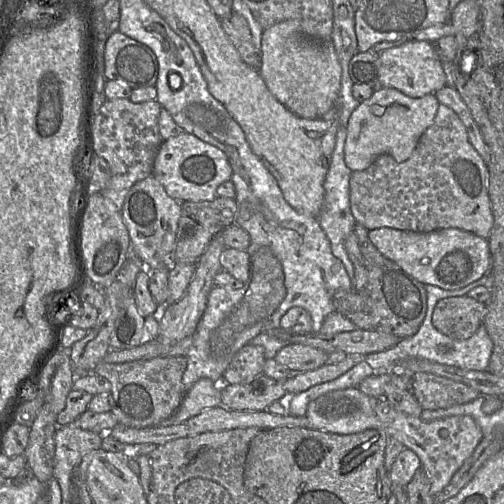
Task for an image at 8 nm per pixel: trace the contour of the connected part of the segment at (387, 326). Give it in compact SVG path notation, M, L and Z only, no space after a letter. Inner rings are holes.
M357 223L354 232L367 269L367 284L362 291L355 289L336 291L333 295L336 312L349 319L360 330L389 333L401 340L414 336L427 311L424 285L384 257L369 240L369 230Z

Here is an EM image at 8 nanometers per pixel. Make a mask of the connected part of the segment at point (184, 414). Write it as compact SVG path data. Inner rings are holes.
M208 378L199 379L187 389L178 409L157 426L180 424L201 411L216 406L221 406L221 386Z

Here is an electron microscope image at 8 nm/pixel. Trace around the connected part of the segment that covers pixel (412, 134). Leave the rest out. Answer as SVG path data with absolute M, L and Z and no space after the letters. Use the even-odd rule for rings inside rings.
M394 88L374 90L371 97L361 102L347 123L344 161L352 171L369 167L381 155L390 155L398 163L408 160L422 134L435 119L440 102L434 94L411 98Z

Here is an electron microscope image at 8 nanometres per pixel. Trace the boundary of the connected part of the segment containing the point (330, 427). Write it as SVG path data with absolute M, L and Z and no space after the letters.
M358 387L334 390L319 396L309 403L305 419L307 427L325 432L354 434L377 430L388 438L397 439L419 457L420 467L429 479L432 496L438 495L449 484L483 439L481 428L471 416L454 415L423 421L420 417L395 409L385 400L364 394Z

